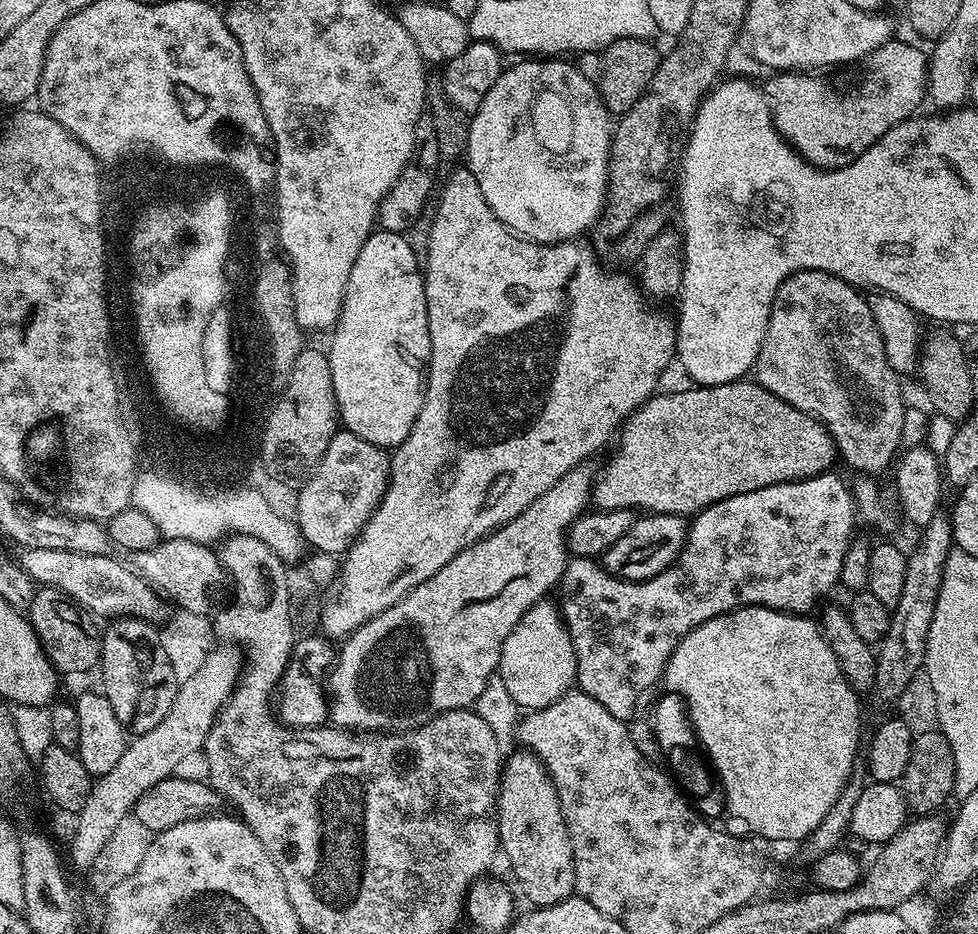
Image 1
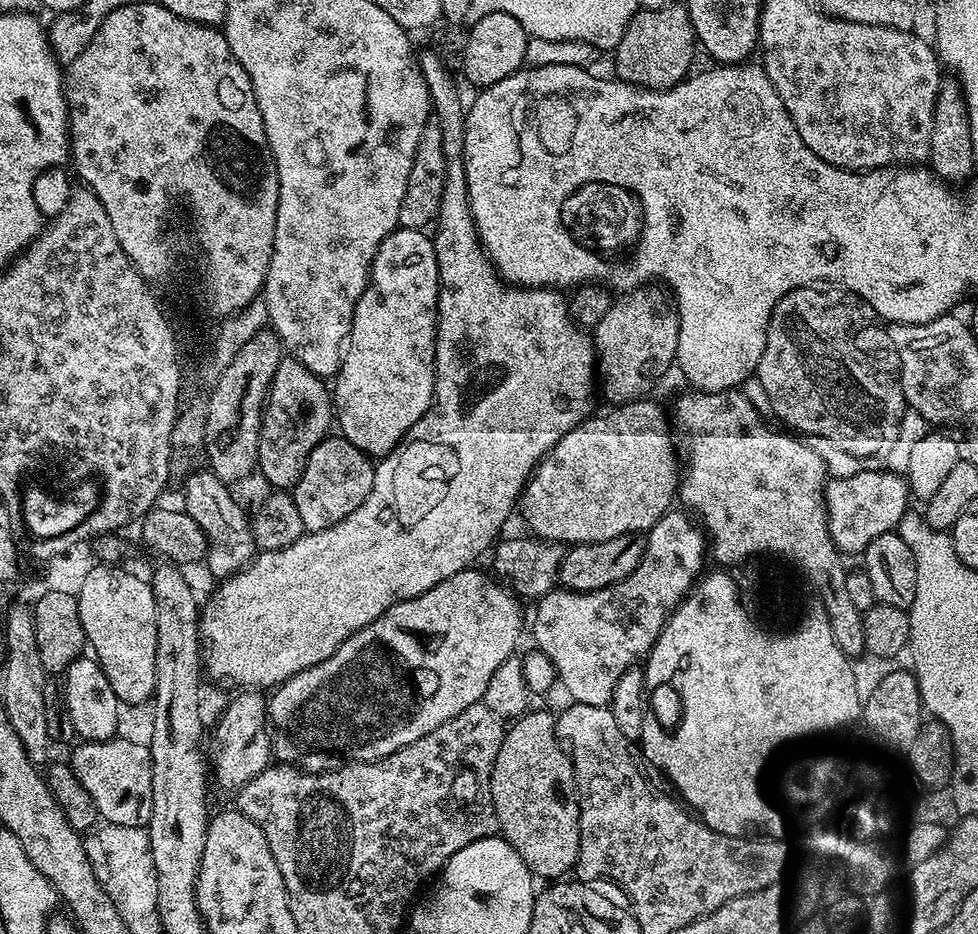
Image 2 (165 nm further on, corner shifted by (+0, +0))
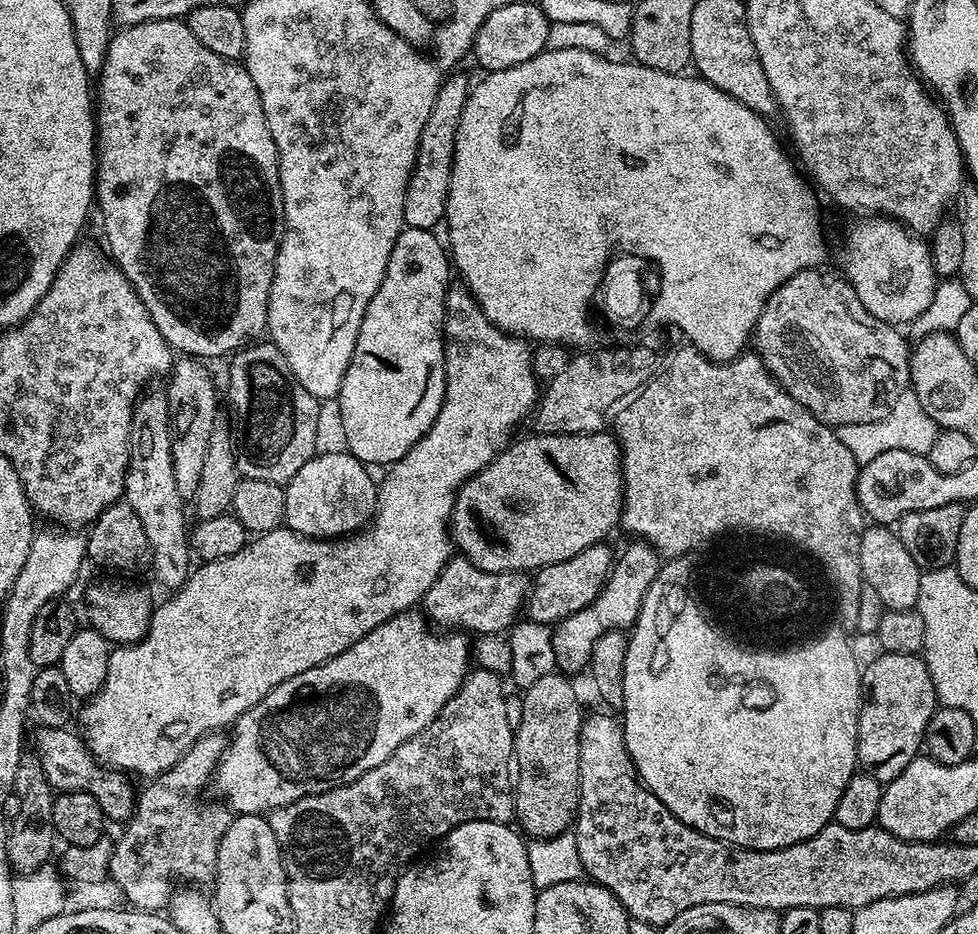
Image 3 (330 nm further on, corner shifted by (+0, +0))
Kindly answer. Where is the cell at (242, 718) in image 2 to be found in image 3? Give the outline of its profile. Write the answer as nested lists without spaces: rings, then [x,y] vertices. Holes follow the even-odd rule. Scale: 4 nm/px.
[[[209,732],[200,737],[170,770],[160,776],[151,777],[143,789],[139,789],[136,798],[136,809],[132,811],[131,820],[123,825],[124,833],[120,841],[112,845],[112,857],[109,860],[108,875],[121,888],[123,899],[133,909],[145,912],[160,912],[167,905],[177,885],[205,886],[216,879],[216,863],[218,850],[222,842],[222,834],[230,826],[233,813],[223,803],[215,802],[209,808],[200,808],[200,791],[217,775],[217,768],[224,757],[226,740],[220,732]]]

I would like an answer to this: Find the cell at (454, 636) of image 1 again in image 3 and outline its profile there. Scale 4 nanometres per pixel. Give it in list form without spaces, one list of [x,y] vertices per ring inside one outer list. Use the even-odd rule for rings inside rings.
[[[419,611],[399,612],[394,618],[382,622],[382,626],[370,630],[370,634],[358,638],[358,642],[354,642],[354,646],[342,650],[342,654],[338,654],[334,658],[306,670],[306,674],[298,674],[294,678],[282,682],[274,690],[270,690],[270,694],[266,694],[266,698],[262,698],[262,702],[258,702],[258,706],[246,710],[246,714],[239,716],[231,729],[231,732],[233,731],[232,740],[230,736],[224,749],[224,757],[217,768],[216,783],[218,782],[218,792],[221,796],[219,799],[236,814],[267,814],[273,812],[275,808],[285,808],[303,796],[313,796],[319,792],[329,792],[332,788],[341,788],[344,784],[362,778],[362,774],[374,770],[374,766],[382,766],[382,762],[386,762],[386,758],[390,758],[390,754],[394,754],[394,750],[398,750],[398,746],[402,746],[402,742],[406,742],[410,738],[414,738],[414,734],[426,730],[426,726],[430,726],[430,722],[434,722],[434,718],[440,716],[442,706],[446,706],[446,702],[450,698],[454,698],[454,694],[462,686],[462,682],[470,671],[470,665],[468,665],[468,660],[470,664],[469,637],[460,630],[440,634],[444,636],[438,636],[431,630],[434,631],[430,627],[429,621]]]

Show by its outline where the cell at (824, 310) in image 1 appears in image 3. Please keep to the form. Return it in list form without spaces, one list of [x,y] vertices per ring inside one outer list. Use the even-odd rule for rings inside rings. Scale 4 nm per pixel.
[[[819,267],[804,268],[770,294],[754,333],[758,355],[767,366],[768,373],[787,390],[790,398],[798,401],[823,424],[859,426],[886,419],[889,408],[900,392],[909,387],[912,379],[910,344],[904,341],[905,333],[899,327],[874,318],[874,314],[862,306],[847,279],[820,271],[824,270]]]

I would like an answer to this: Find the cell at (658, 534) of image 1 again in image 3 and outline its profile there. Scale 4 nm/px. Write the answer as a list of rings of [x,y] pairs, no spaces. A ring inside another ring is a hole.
[[[601,542],[582,550],[582,554],[574,554],[574,558],[566,558],[566,562],[554,562],[554,566],[546,566],[535,573],[530,584],[526,601],[527,619],[534,623],[555,626],[570,614],[578,614],[604,588],[608,576],[614,567],[614,552],[607,548],[607,543]]]

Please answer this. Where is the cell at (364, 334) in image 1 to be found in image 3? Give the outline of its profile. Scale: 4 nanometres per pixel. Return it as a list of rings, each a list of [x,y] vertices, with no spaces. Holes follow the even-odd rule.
[[[405,227],[390,250],[386,274],[362,318],[358,342],[350,366],[342,378],[338,397],[340,428],[344,431],[347,451],[365,466],[391,466],[403,458],[428,433],[444,401],[444,303],[448,297],[450,256],[432,230]]]

